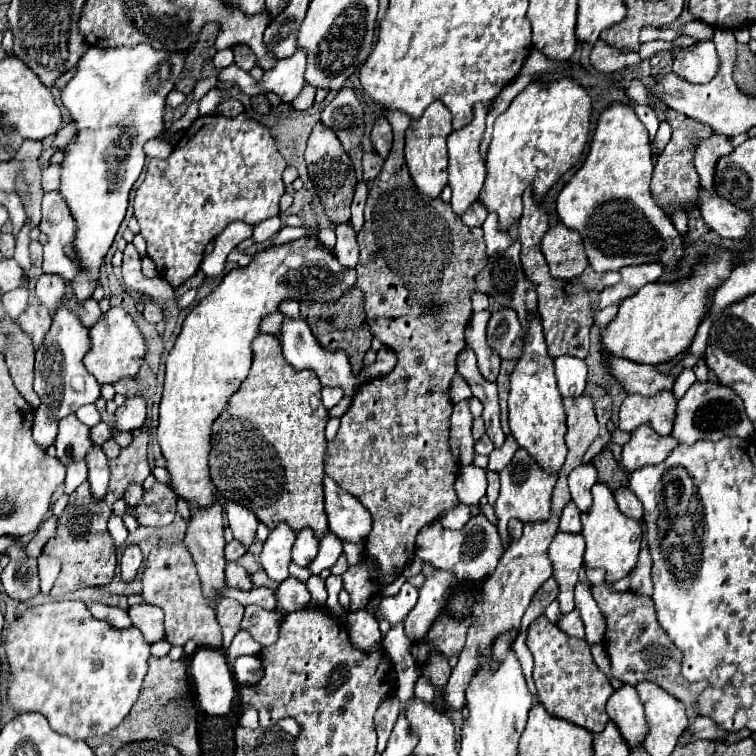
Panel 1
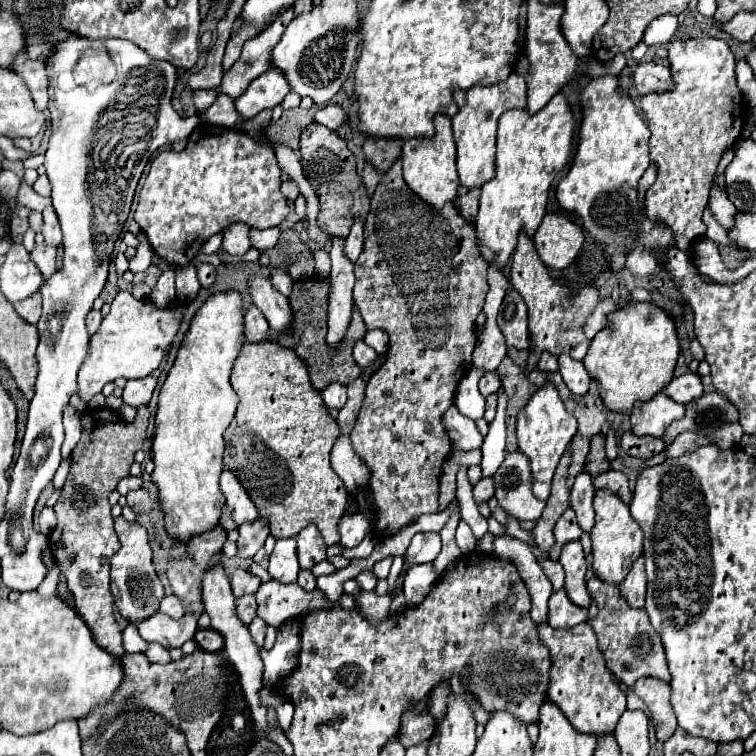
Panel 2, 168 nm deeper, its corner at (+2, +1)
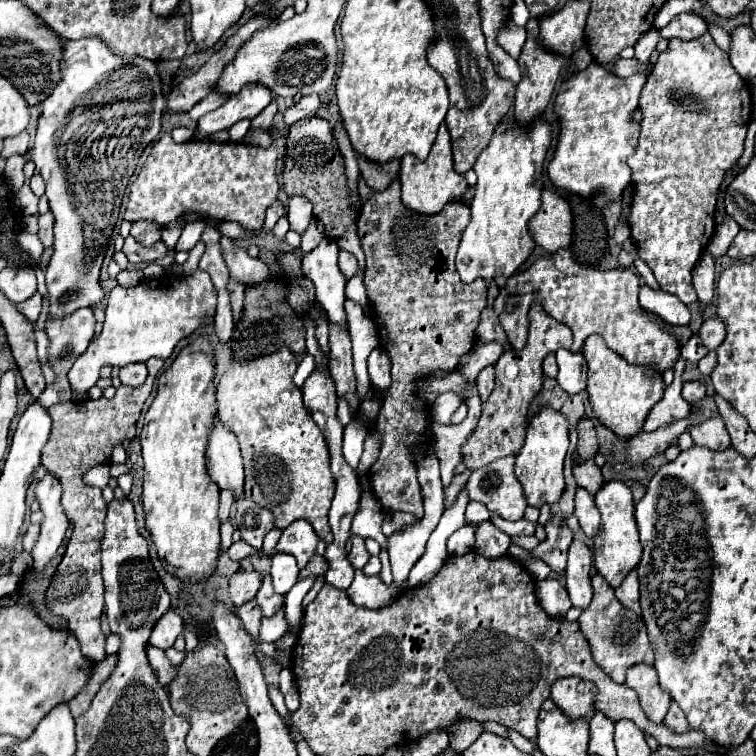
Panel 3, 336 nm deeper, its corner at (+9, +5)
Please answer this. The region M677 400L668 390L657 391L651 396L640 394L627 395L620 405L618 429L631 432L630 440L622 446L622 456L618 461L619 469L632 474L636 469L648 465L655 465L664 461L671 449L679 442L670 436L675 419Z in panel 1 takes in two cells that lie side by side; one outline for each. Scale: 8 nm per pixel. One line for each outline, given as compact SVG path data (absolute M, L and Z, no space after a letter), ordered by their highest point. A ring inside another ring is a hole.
M668 390L657 391L656 394L651 396L640 394L627 395L620 405L618 429L624 432L632 432L641 425L647 425L647 427L651 427L658 435L670 436L675 419L676 404L676 398Z
M641 425L631 432L630 440L622 446L619 469L629 475L641 467L661 463L678 444L673 437L658 435L651 427Z

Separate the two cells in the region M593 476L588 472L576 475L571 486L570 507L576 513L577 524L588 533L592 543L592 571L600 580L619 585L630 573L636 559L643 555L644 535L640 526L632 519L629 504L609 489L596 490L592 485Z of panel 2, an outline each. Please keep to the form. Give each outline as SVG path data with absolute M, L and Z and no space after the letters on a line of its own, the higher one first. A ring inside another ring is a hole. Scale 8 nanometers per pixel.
M580 472L576 475L571 486L570 507L576 513L577 524L583 532L590 532L595 524L595 510L593 501L596 489L592 485L593 476L588 472Z
M609 489L596 490L593 501L595 524L589 532L592 543L592 571L600 580L619 585L630 573L636 559L643 555L644 535L640 526L632 519L629 504Z

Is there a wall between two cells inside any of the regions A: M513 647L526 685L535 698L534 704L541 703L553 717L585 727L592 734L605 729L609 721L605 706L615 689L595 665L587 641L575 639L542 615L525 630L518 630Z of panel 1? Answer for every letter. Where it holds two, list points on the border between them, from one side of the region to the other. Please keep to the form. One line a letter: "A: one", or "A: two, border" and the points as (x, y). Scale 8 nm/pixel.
A: two, border (527, 628), (525, 646), (533, 656), (531, 676), (537, 693), (535, 698), (538, 701)

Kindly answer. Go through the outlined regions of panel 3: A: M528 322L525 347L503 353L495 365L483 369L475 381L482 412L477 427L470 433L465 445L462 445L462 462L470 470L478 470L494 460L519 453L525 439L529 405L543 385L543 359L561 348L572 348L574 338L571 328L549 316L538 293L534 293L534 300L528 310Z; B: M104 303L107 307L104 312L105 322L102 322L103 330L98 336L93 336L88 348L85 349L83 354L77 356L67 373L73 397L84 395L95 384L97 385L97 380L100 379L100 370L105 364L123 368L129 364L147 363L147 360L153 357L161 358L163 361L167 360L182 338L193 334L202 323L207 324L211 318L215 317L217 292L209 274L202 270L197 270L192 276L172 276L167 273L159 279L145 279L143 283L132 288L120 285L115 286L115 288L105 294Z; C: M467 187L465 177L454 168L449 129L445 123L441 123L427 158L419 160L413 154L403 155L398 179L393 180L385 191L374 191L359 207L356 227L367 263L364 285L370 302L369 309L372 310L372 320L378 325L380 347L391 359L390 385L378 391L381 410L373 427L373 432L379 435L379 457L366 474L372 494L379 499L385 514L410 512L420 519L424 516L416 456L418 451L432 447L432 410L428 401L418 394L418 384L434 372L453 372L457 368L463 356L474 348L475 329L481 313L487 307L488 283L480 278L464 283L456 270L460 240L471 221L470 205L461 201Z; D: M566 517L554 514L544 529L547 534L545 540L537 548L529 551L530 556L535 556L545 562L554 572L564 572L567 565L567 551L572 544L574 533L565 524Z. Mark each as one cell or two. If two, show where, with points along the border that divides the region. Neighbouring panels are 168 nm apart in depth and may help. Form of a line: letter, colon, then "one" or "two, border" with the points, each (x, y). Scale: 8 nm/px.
A: two, border (493, 366), (493, 389), (483, 403)
B: one
C: two, border (398, 178), (401, 201), (415, 211), (435, 213), (449, 201), (460, 201)
D: one

